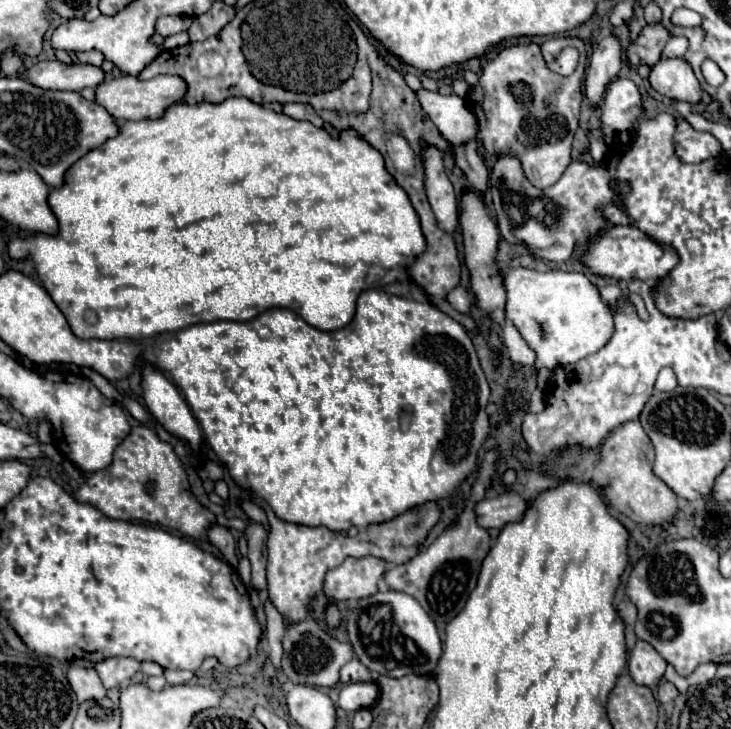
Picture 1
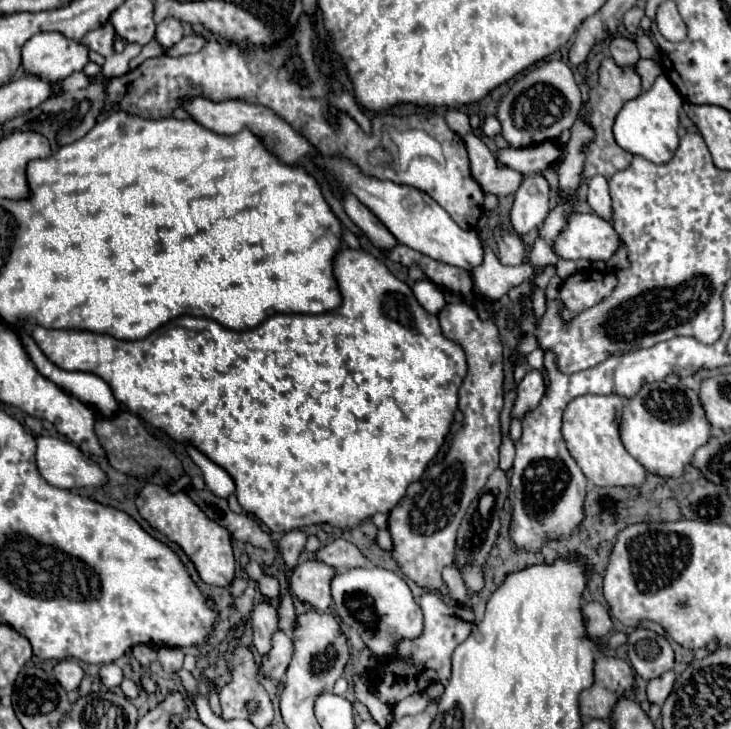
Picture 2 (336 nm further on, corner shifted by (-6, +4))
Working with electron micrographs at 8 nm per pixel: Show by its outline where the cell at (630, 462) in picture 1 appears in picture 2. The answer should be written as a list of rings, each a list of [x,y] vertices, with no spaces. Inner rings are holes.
[[[580,396],[564,412],[562,434],[572,458],[580,470],[596,486],[642,486],[646,482],[646,470],[624,448],[620,438],[620,418],[624,400],[620,396]]]

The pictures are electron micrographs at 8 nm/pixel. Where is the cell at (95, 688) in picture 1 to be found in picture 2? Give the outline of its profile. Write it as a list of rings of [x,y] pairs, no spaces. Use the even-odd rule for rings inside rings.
[[[62,660],[54,666],[54,676],[58,678],[58,682],[62,682],[62,686],[70,692],[76,690],[84,678],[84,670],[80,668],[78,662],[74,660]]]

